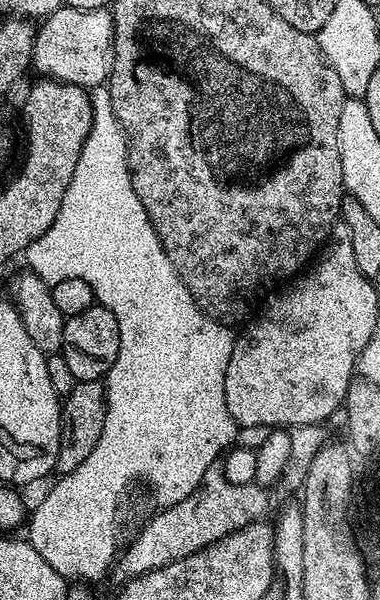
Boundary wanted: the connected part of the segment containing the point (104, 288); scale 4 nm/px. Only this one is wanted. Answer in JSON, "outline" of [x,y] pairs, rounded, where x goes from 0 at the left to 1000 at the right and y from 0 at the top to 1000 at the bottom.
{"outline":[[[271,142],[237,152],[242,168],[242,215],[221,235],[221,248],[211,248],[211,268],[200,268],[200,288],[189,288],[189,308],[179,308],[179,322],[168,322],[168,335],[158,342],[158,355],[147,355],[147,368],[116,388],[116,395],[95,395],[84,408],[63,422],[63,433],[82,453],[103,458],[124,475],[139,475],[147,468],[171,468],[176,462],[211,462],[242,482],[250,500],[266,510],[289,517],[316,542],[316,582],[305,602],[289,607],[289,620],[274,627],[279,647],[279,687],[274,688],[274,715],[263,722],[263,735],[253,735],[253,748],[232,755],[232,768],[218,768],[211,782],[200,782],[184,792],[155,797],[153,807],[113,828],[100,838],[100,847],[82,850],[74,858],[74,878],[79,872],[79,892],[74,902],[147,955],[158,955],[176,968],[237,968],[226,965],[258,965],[268,957],[292,950],[305,927],[313,923],[311,897],[321,892],[321,857],[329,855],[332,838],[342,832],[342,817],[361,805],[384,805],[395,825],[418,840],[418,847],[439,847],[482,835],[529,808],[529,797],[539,783],[576,763],[618,737],[616,718],[621,707],[613,695],[600,688],[600,675],[589,662],[589,622],[600,615],[600,602],[611,595],[616,580],[618,553],[597,540],[574,538],[566,532],[545,532],[521,513],[521,505],[505,495],[505,488],[484,475],[484,468],[463,455],[453,435],[426,422],[413,398],[392,390],[361,392],[363,372],[353,367],[353,352],[371,350],[368,335],[353,328],[347,302],[332,283],[332,223],[321,218],[316,202],[305,188],[289,182],[289,148]]]}

